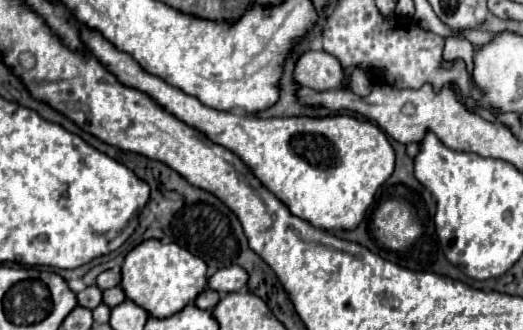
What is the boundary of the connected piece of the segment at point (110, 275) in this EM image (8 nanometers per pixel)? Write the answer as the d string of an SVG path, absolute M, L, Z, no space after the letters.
M105 270L105 272L99 274L99 278L97 278L97 286L99 286L101 290L119 286L119 282L121 282L121 272L119 272L119 270Z

